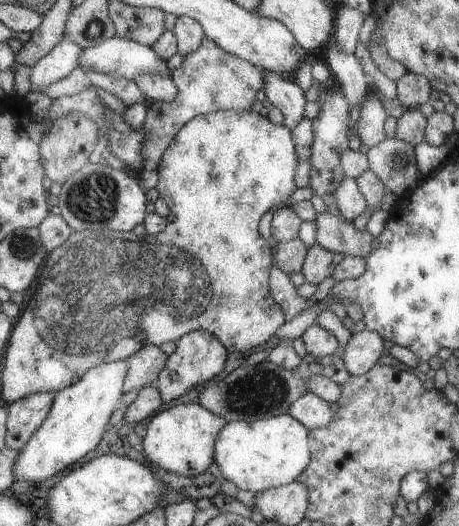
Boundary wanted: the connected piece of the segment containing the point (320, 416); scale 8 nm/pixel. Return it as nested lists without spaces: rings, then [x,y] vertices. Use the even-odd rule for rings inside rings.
[[[306,392],[293,401],[287,413],[309,430],[325,426],[333,414],[330,404],[312,392]]]

